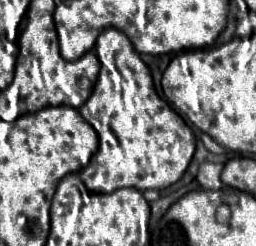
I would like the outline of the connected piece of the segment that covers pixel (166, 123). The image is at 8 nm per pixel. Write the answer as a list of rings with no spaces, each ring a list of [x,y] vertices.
[[[106,28],[98,36],[94,52],[102,66],[98,82],[80,108],[80,114],[98,132],[100,146],[92,162],[80,170],[82,182],[96,194],[110,194],[128,186],[140,192],[172,186],[182,178],[195,153],[196,138],[192,130],[164,100],[160,100],[148,66],[138,58],[138,52],[124,32]]]

